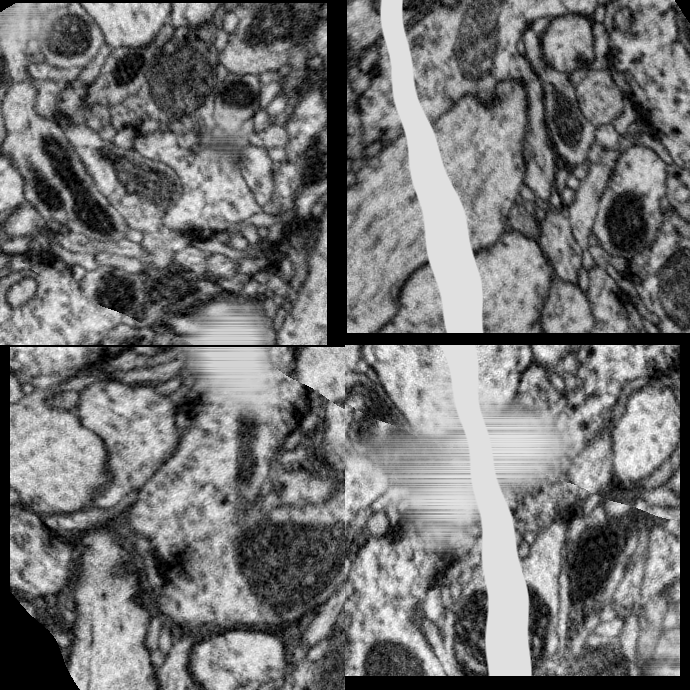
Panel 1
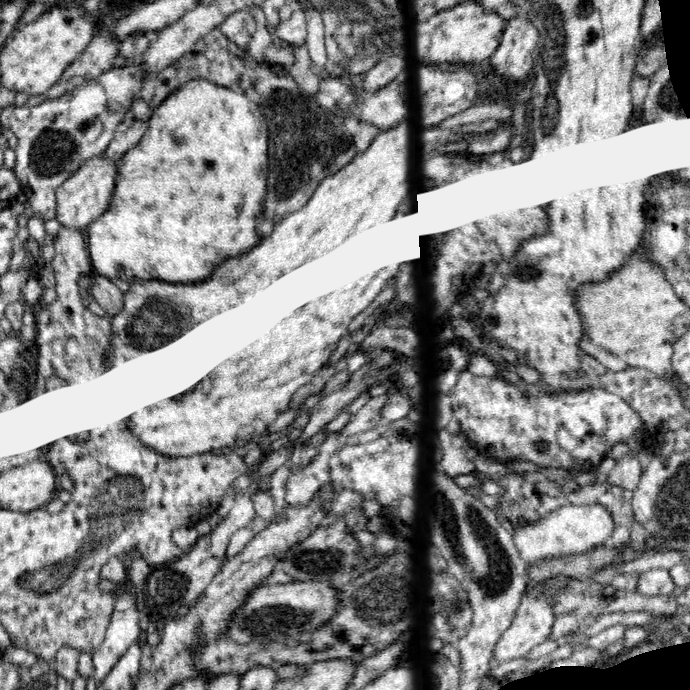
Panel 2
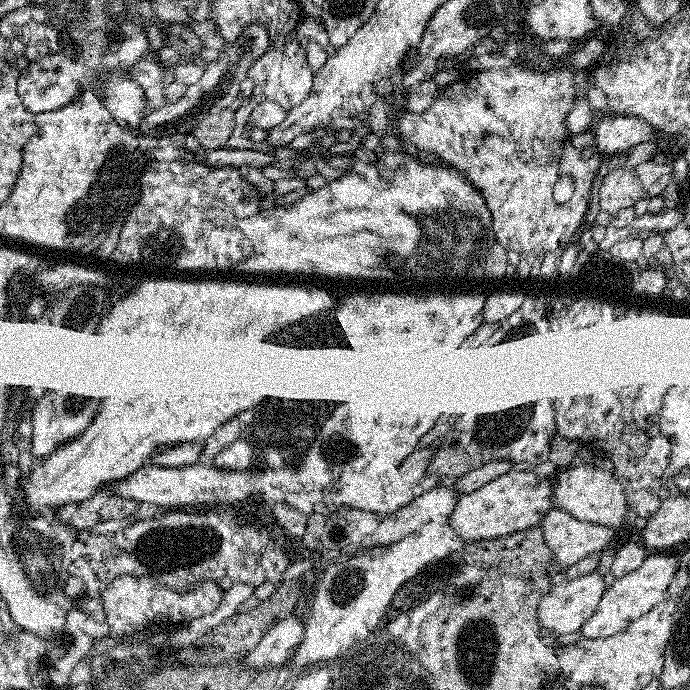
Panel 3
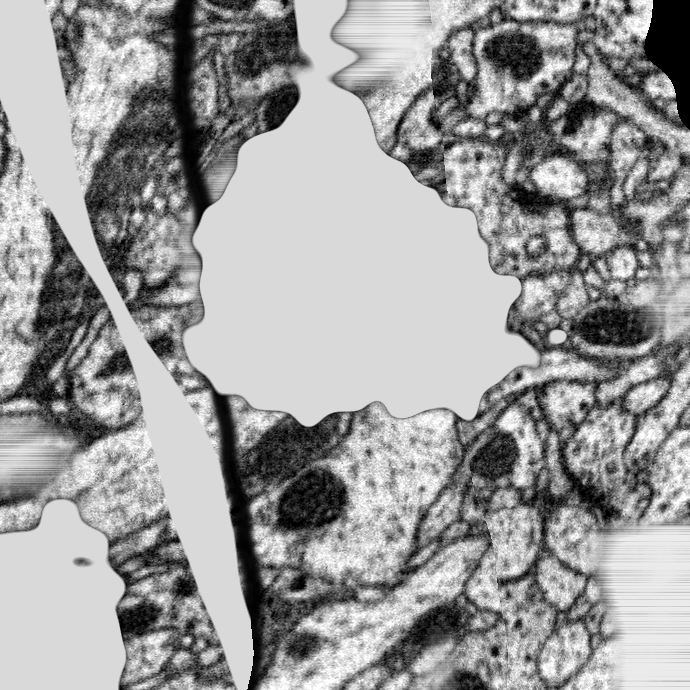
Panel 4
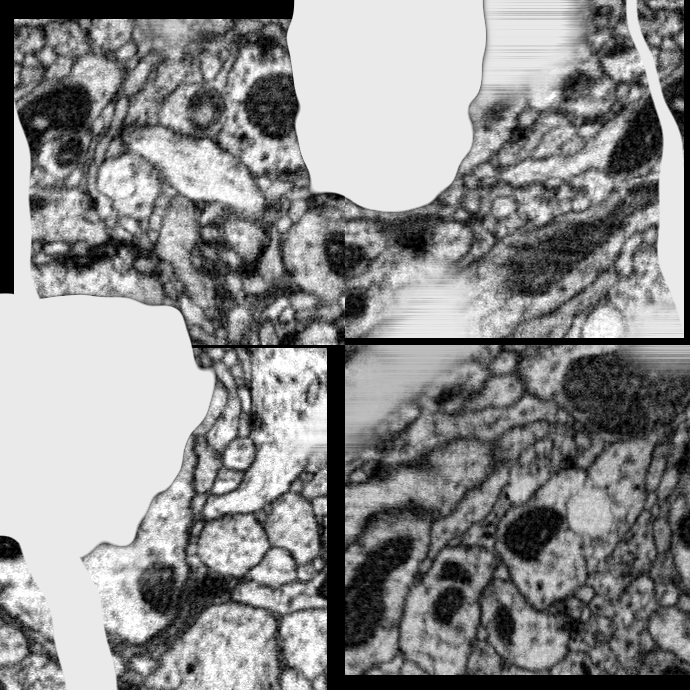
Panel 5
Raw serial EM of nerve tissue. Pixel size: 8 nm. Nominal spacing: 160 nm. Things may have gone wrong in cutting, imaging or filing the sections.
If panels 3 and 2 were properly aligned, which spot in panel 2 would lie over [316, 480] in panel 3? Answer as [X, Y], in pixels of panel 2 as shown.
[267, 91]

